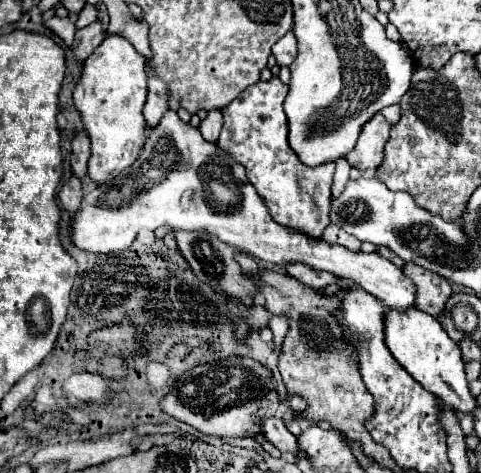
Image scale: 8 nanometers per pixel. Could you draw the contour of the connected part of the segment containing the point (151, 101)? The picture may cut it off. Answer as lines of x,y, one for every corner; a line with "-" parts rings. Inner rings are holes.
150,74
148,76
148,100
144,106
146,124
148,126
158,124
158,120
162,118
162,114
166,110
168,110
168,106
166,106
166,84
162,84
162,80
158,80

